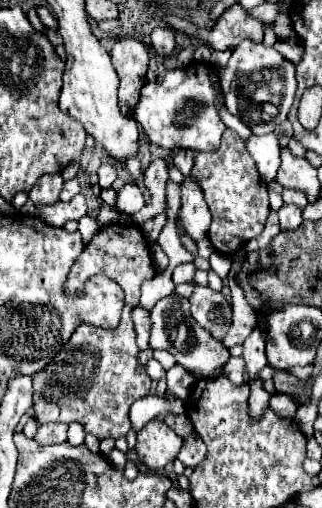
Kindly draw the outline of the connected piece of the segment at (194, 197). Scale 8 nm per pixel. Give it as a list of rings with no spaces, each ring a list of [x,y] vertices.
[[[186,177],[180,187],[182,187],[182,207],[178,217],[186,233],[194,241],[200,241],[206,237],[210,227],[210,209],[204,201],[204,193],[200,185],[196,185],[196,177]]]

